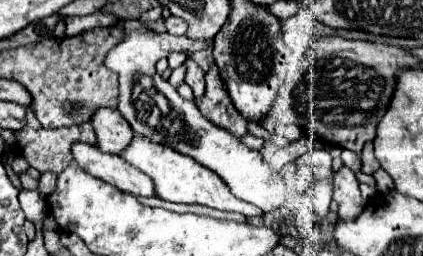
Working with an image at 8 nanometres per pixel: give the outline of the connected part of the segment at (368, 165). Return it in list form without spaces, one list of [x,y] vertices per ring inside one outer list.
[[[368,142],[368,144],[364,144],[364,148],[362,148],[362,172],[374,174],[378,168],[380,168],[380,164],[378,164],[378,160],[374,158],[372,142]]]

